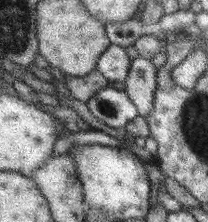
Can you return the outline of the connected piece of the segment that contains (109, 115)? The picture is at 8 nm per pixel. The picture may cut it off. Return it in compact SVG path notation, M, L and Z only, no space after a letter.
M110 85L97 91L85 103L91 115L109 127L123 129L138 115L134 103L124 90L115 89Z

